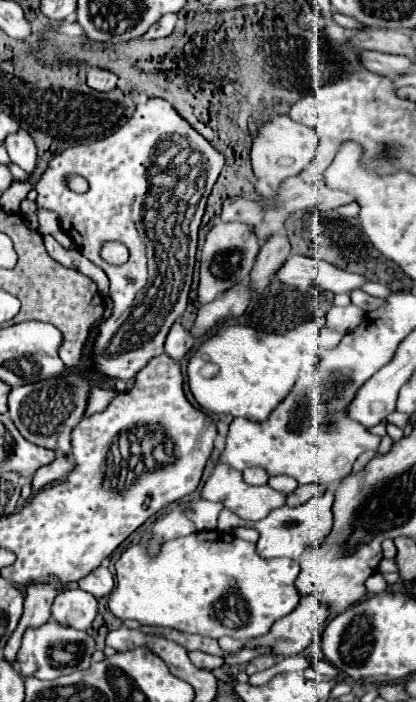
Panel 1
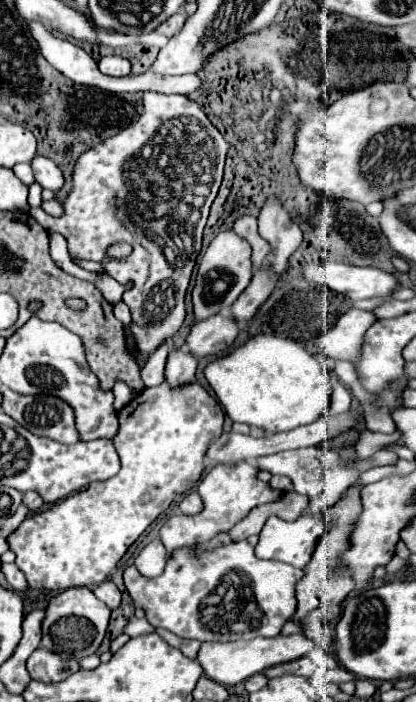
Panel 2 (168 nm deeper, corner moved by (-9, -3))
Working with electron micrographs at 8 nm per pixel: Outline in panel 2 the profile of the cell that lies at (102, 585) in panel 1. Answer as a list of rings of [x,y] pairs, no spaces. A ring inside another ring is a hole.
[[[104,581],[94,589],[94,595],[104,601],[110,609],[116,609],[120,605],[120,591],[112,581]]]

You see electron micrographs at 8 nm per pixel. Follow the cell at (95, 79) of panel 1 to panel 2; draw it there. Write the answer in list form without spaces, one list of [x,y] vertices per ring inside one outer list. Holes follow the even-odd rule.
[[[106,55],[100,59],[100,71],[106,75],[114,75],[114,77],[122,77],[130,73],[130,61],[118,55]]]

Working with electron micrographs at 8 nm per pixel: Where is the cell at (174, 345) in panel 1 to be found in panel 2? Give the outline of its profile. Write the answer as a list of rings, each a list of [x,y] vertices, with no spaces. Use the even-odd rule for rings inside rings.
[[[170,351],[166,371],[164,371],[166,383],[172,389],[194,383],[196,365],[198,365],[198,361],[194,361],[194,357],[190,357],[190,353],[186,353],[186,351]]]

